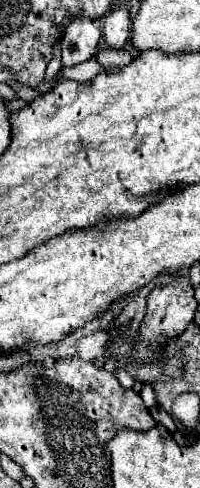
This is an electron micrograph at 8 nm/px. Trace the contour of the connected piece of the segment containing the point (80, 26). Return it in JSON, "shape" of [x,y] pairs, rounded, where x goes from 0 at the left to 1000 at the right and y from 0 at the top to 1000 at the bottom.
{"shape":[[[375,35],[325,55],[325,68],[305,80],[315,137],[365,137],[415,125],[445,125],[485,105],[495,76],[505,76],[505,59],[485,55],[485,47],[415,35]]]}

